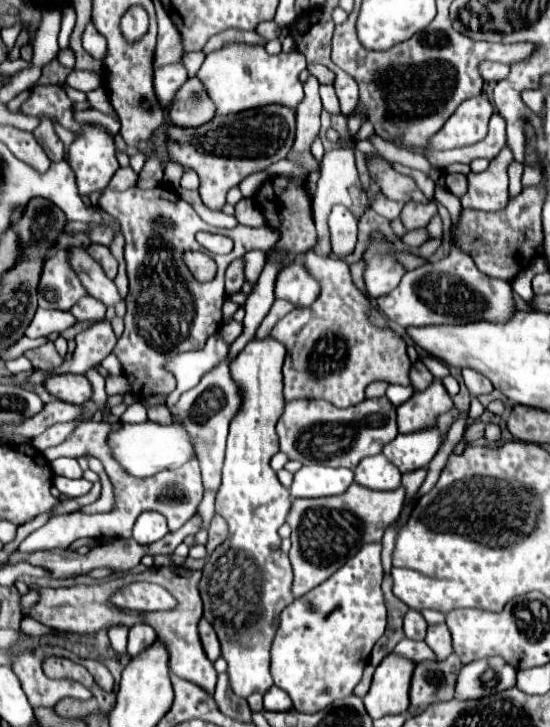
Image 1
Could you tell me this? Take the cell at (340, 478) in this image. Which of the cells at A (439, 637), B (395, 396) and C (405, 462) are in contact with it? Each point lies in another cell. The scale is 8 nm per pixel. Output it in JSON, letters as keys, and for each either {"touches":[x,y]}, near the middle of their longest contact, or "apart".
{"A":"apart","B":"apart","C":"apart"}

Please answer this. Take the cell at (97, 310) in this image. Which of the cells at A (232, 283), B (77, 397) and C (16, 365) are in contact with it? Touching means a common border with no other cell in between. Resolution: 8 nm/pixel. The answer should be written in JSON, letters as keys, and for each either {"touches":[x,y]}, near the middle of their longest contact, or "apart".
{"A":"apart","B":"apart","C":"apart"}

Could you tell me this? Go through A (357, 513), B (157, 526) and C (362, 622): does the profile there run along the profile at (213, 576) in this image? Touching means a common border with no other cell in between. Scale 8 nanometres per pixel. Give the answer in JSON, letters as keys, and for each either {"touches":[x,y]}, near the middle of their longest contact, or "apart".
{"A":{"touches":[293,576]},"B":"apart","C":{"touches":[274,638]}}

